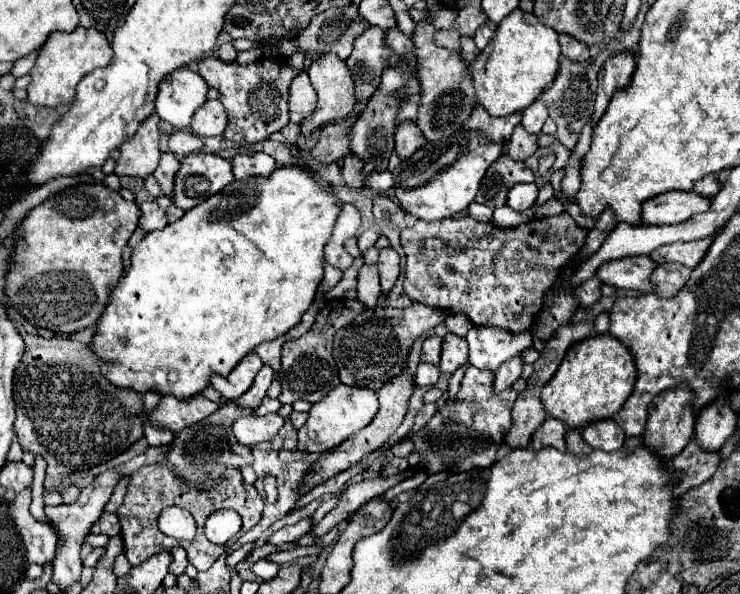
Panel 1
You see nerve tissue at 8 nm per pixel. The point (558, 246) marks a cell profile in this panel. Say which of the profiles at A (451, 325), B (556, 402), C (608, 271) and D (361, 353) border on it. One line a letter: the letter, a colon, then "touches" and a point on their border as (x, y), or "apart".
A: touches (465, 315)
B: apart
C: apart
D: touches (432, 306)

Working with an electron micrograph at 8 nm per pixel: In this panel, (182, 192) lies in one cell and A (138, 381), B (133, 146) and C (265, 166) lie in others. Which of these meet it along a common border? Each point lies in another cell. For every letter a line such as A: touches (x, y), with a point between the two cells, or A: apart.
A: touches (211, 196)
B: apart
C: touches (232, 170)

